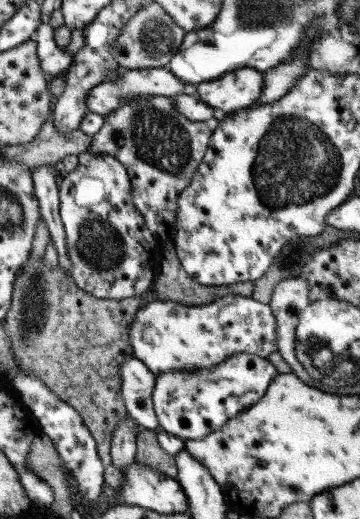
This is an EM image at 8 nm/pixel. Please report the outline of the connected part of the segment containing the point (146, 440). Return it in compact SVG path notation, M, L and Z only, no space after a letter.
M140 430L134 440L136 441L135 461L137 463L175 478L177 470L173 456L160 448L157 443L157 434L153 430Z

